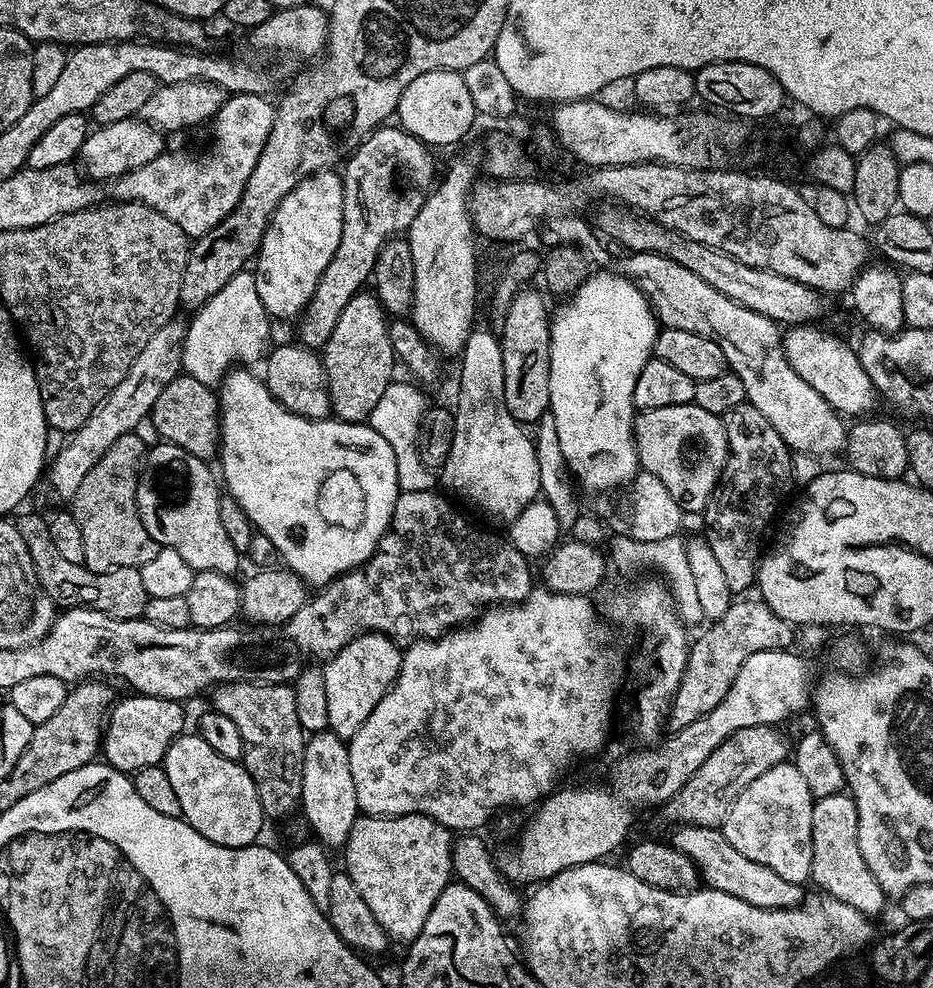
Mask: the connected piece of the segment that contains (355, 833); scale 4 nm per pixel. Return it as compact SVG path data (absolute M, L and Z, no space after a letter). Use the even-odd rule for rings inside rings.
M361 815L353 823L342 847L343 867L358 886L358 894L370 906L370 914L393 941L410 942L418 938L438 894L453 879L452 842L454 836L437 820L428 816L390 816L373 818Z

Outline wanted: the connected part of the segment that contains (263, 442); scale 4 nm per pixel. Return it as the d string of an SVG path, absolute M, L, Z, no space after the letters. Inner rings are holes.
M252 370L236 371L229 371L218 385L218 411L220 414L220 450L218 453L220 468L218 467L218 472L222 477L223 487L226 489L227 495L235 498L238 506L242 506L242 510L250 518L253 529L273 543L279 559L284 559L281 561L288 569L298 573L305 584L319 590L331 580L335 580L337 576L342 576L345 572L353 572L355 568L365 564L374 554L380 539L384 537L384 532L388 529L388 523L391 522L394 514L396 499L401 494L398 486L398 466L394 462L394 450L390 450L390 442L386 442L386 438L382 438L382 434L378 434L378 430L374 430L371 424L367 422L351 424L335 418L327 420L302 418L283 408L274 398L274 394L270 394L270 390L257 373L255 376Z

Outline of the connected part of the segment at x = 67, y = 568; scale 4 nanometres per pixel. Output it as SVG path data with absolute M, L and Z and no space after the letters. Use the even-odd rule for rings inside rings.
M24 516L18 520L22 534L22 542L32 555L34 570L38 574L38 582L42 590L61 609L93 608L110 618L119 620L141 619L146 610L148 595L146 586L142 586L142 574L139 567L111 569L106 573L94 573L82 564L68 562L62 558L61 552L54 546L54 541L48 529L49 521L40 516Z

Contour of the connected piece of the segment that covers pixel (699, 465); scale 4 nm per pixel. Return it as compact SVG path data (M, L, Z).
M695 402L682 406L662 406L658 410L646 410L637 415L634 435L641 469L663 482L685 513L703 513L717 491L728 462L728 439L723 419L710 414L710 410L702 410L702 406Z

